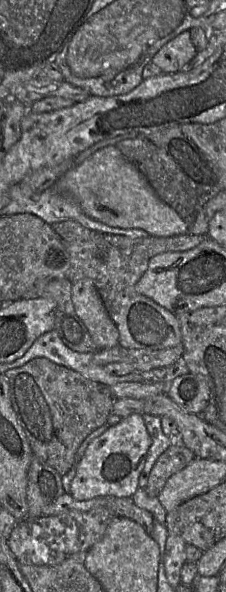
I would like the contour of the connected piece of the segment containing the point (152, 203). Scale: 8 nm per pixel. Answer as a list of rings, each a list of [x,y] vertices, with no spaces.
[[[116,146],[96,151],[52,186],[77,201],[87,216],[110,227],[141,229],[155,237],[186,234],[187,224],[157,196],[146,177]]]

